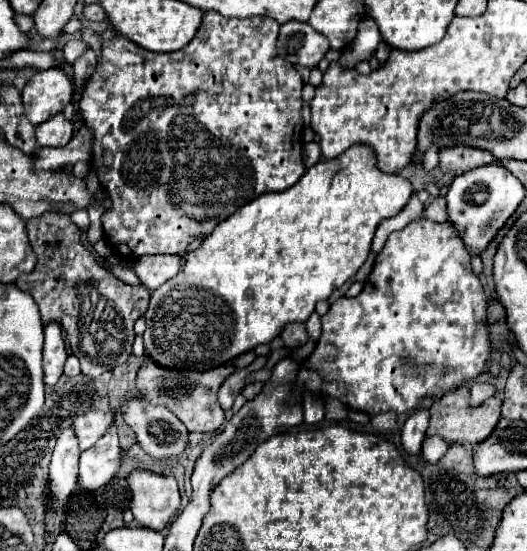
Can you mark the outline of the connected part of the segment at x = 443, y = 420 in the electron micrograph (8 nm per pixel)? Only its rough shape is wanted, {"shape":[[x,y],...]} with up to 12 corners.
{"shape":[[458,387],[430,407],[426,435],[476,445],[500,419],[500,399],[470,405]]}

